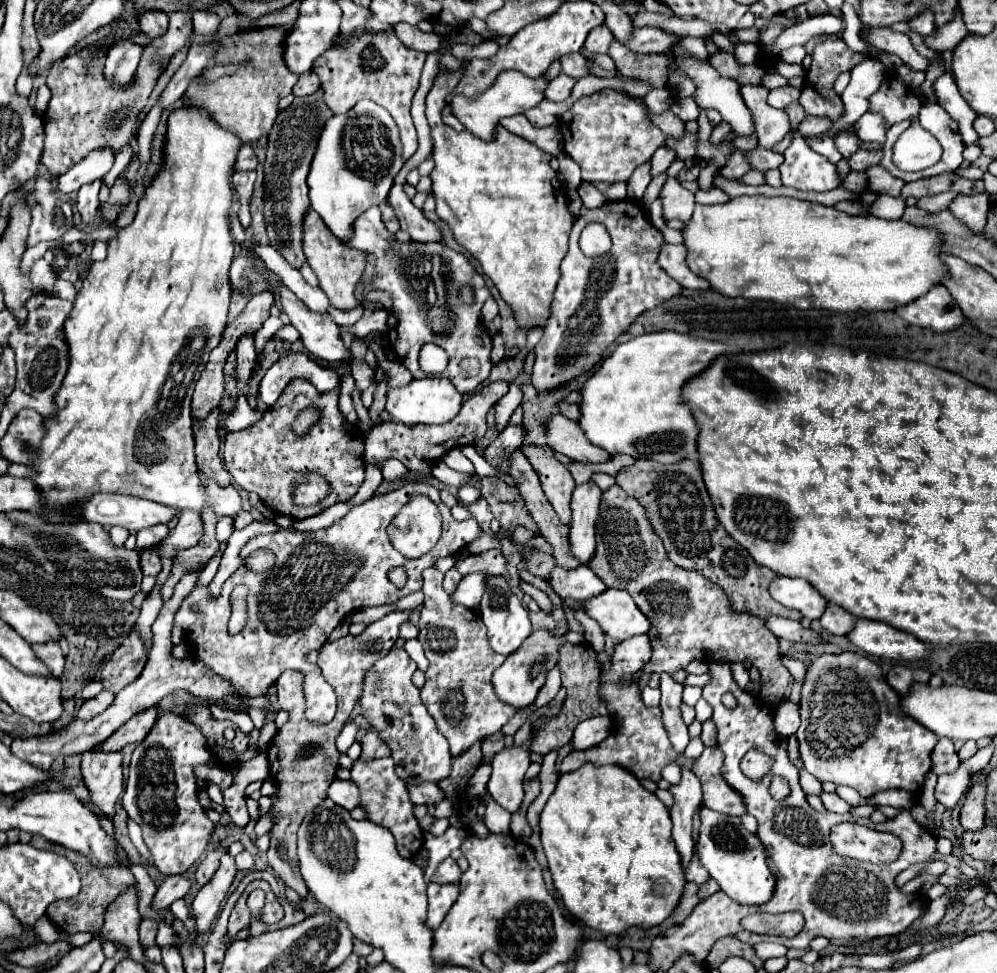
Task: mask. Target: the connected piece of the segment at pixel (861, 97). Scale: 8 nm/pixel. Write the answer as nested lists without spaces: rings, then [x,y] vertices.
[[[865,59],[851,70],[851,82],[841,94],[843,114],[833,122],[833,134],[837,134],[843,126],[855,124],[867,112],[869,96],[879,88],[888,72],[885,66],[880,66],[880,62],[873,59]]]

